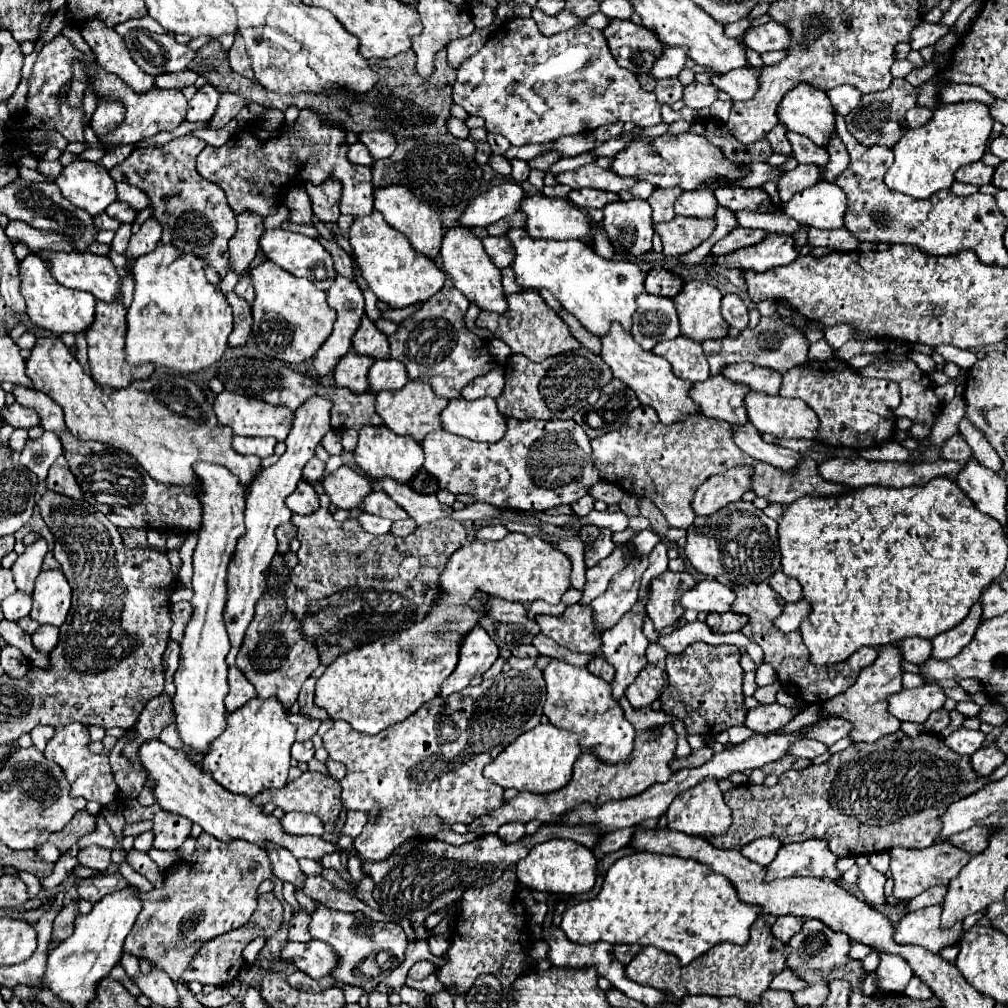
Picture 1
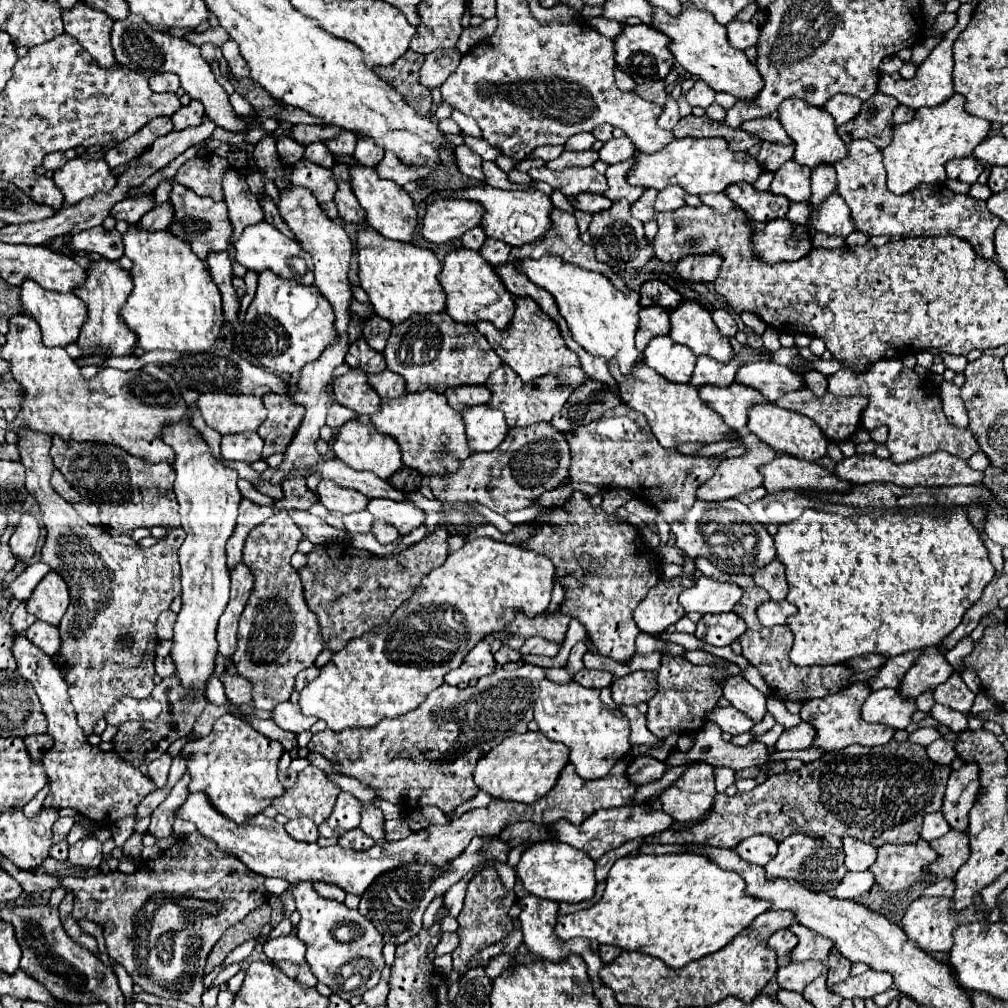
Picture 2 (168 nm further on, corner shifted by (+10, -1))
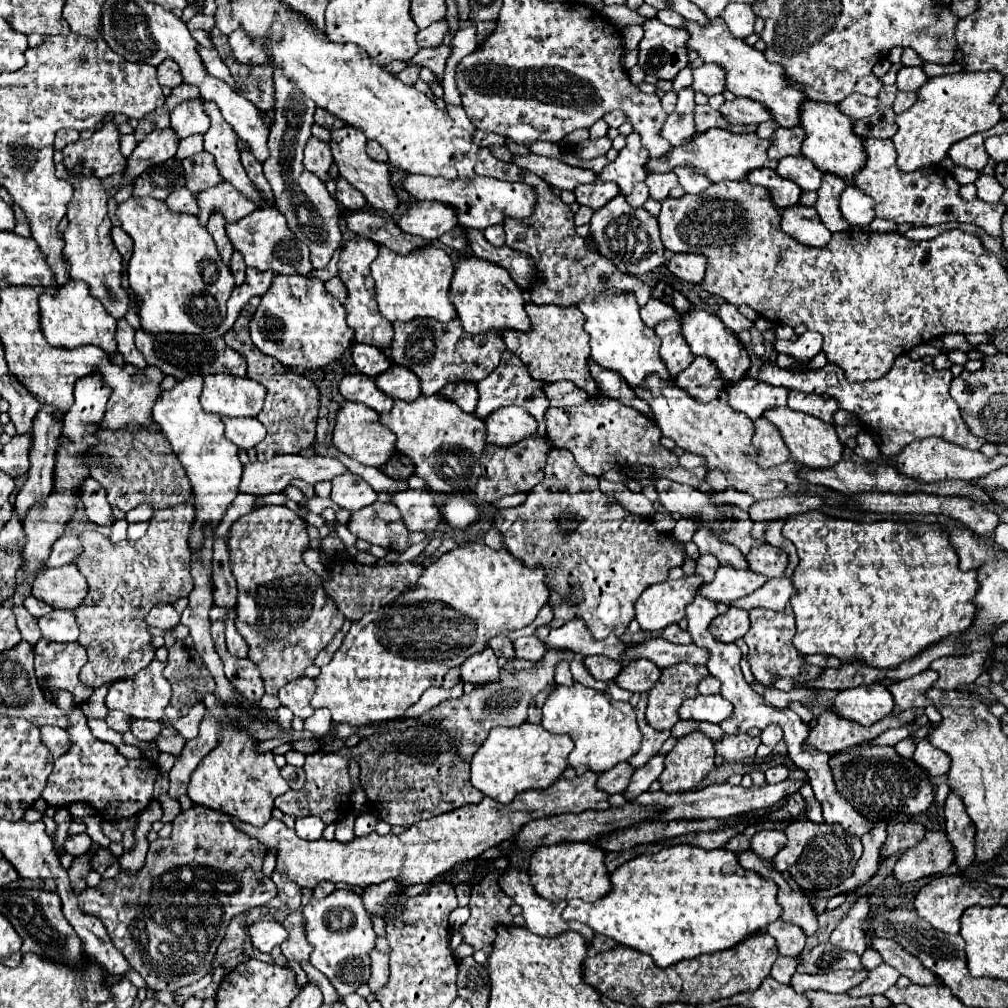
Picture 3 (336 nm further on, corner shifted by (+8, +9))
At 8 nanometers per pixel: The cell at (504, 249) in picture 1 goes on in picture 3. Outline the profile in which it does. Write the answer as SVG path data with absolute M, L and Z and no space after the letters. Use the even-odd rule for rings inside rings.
M493 225L493 227L487 227L483 231L485 239L493 245L493 247L503 247L505 245L505 231L503 231L503 225Z

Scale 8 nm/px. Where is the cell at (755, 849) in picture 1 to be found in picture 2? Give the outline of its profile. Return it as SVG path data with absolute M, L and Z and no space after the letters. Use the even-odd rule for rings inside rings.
M753 835L745 841L741 841L735 851L741 859L753 863L753 865L767 865L777 855L777 841L769 835Z

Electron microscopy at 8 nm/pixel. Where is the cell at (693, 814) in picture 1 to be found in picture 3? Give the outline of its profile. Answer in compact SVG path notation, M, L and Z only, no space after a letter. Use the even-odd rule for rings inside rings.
M689 733L677 741L667 755L667 765L659 775L661 791L685 793L697 787L715 769L715 749L703 733Z

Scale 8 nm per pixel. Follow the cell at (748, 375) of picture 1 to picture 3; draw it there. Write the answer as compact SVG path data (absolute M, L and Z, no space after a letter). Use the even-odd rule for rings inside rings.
M899 355L881 379L863 381L863 383L851 383L845 379L843 369L839 365L825 365L821 369L811 371L791 371L781 369L773 361L763 361L757 373L757 379L769 385L781 385L787 389L797 389L803 393L825 393L839 401L841 409L853 411L865 425L865 429L875 437L875 443L879 445L881 455L895 455L905 445L909 445L915 439L923 437L943 437L949 443L955 443L965 449L977 451L985 441L983 437L975 437L963 417L959 407L949 395L949 385L953 381L951 371L937 371L933 365L925 361L909 359L907 355Z

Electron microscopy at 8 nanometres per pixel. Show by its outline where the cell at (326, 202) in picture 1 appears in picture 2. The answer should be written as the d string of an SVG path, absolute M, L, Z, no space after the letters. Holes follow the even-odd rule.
M301 159L295 163L293 167L293 175L291 181L295 185L303 185L309 187L319 203L327 203L333 199L335 191L337 191L337 183L333 179L333 173L309 159Z

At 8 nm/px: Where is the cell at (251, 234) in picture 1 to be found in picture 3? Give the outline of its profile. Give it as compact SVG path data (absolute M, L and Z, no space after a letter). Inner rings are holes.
M205 103L205 111L211 117L211 127L209 131L203 135L205 139L205 151L209 151L215 157L217 169L223 175L223 179L227 183L231 183L237 191L241 191L247 199L251 199L257 207L263 205L263 199L259 197L255 185L251 183L251 179L247 177L241 159L239 159L239 151L237 151L237 135L231 129L231 125L227 121L223 121L219 107Z

